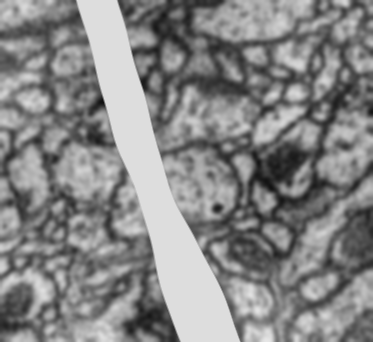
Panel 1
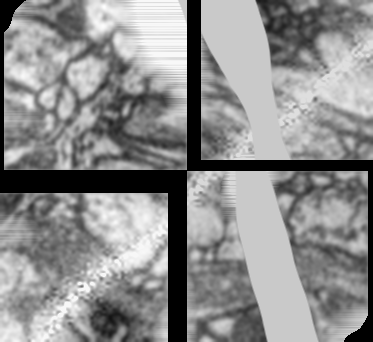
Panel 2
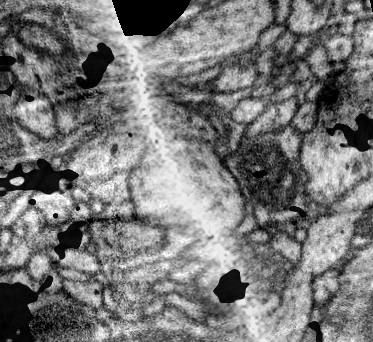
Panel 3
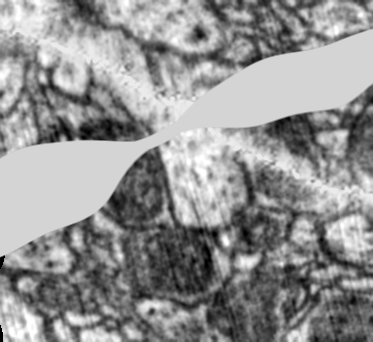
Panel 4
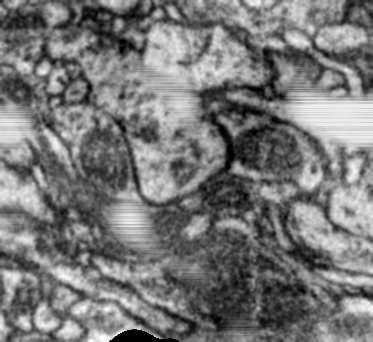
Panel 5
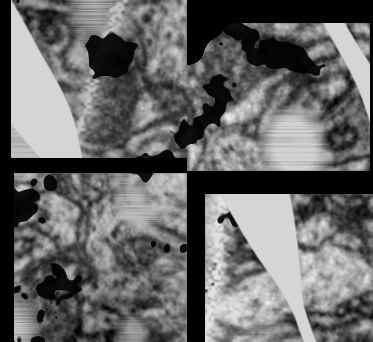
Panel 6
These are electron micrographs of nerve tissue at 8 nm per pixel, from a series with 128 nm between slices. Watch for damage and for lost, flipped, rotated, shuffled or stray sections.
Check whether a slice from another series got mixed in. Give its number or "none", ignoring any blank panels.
none

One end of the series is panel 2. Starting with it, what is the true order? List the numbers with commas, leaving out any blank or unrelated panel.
2, 1, 3, 6, 4, 5

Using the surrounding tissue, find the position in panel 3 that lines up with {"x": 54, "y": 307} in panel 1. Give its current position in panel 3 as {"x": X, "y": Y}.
{"x": 106, "y": 303}

